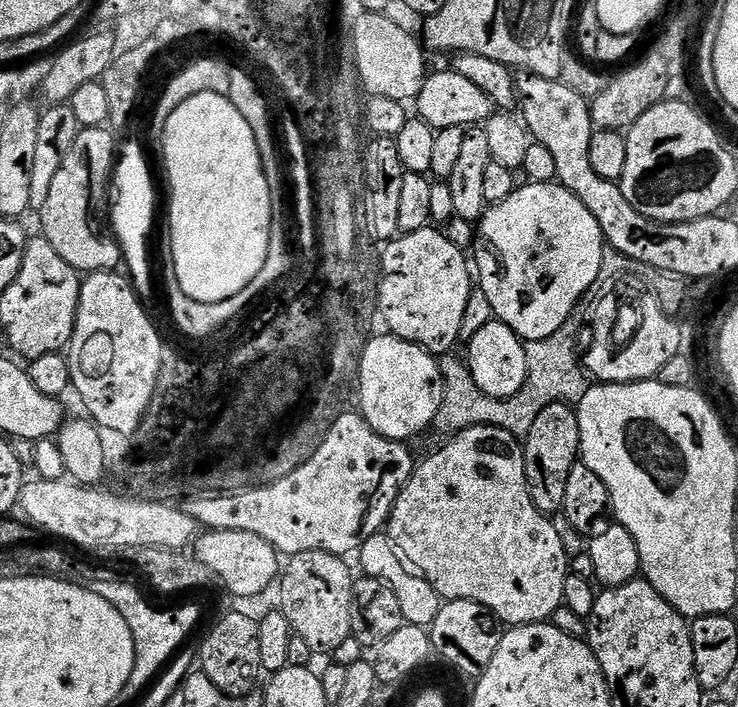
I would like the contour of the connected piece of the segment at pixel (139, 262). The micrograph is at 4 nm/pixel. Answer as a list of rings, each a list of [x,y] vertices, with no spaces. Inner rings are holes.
[[[132,140],[123,145],[122,155],[114,164],[114,203],[110,208],[110,224],[120,245],[123,263],[137,296],[148,302],[152,296],[152,264],[148,261],[148,235],[152,232],[152,215],[156,212],[156,192],[148,173],[148,160],[140,144]]]

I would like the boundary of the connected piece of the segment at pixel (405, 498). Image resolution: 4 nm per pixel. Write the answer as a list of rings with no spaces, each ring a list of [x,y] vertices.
[[[476,424],[473,428],[467,428],[455,433],[445,448],[440,448],[429,460],[424,460],[415,465],[412,477],[404,483],[400,489],[398,498],[394,502],[392,512],[388,516],[386,534],[392,539],[394,546],[404,548],[404,552],[416,561],[417,565],[424,568],[424,572],[431,577],[431,585],[445,601],[469,600],[486,606],[501,625],[515,626],[518,624],[543,624],[551,621],[552,615],[564,603],[564,591],[566,590],[566,578],[570,575],[570,552],[567,552],[566,542],[554,530],[551,519],[545,513],[539,512],[530,498],[530,490],[526,486],[526,470],[524,469],[524,450],[521,441],[514,434],[510,434],[501,428],[495,428],[489,424]]]

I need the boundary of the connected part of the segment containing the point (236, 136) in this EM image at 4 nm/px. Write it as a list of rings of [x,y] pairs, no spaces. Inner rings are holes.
[[[203,92],[194,94],[194,98],[186,98],[186,102],[182,102],[182,106],[174,110],[174,114],[170,114],[170,118],[164,124],[162,139],[164,139],[164,168],[168,171],[168,188],[172,191],[172,197],[168,200],[168,228],[172,231],[171,271],[178,278],[180,289],[198,302],[213,304],[222,302],[226,298],[234,298],[234,294],[238,294],[246,286],[250,286],[250,282],[254,282],[258,270],[262,270],[268,251],[270,251],[272,199],[270,186],[266,182],[266,174],[262,170],[262,158],[258,154],[258,142],[254,142],[254,130],[250,130],[246,118],[238,114],[238,106],[234,106],[234,102],[222,98],[222,94]]]

